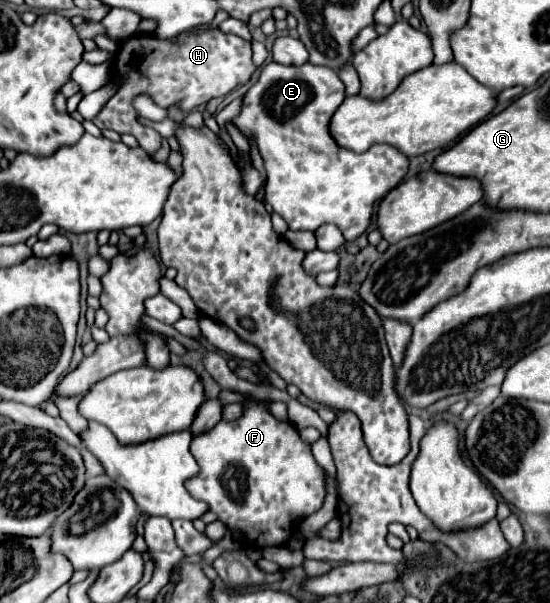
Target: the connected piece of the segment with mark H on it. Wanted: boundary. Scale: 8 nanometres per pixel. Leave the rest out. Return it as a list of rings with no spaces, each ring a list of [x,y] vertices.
[[[199,31],[198,34],[179,35],[177,41],[161,41],[151,35],[137,35],[123,41],[121,51],[117,53],[115,73],[121,81],[119,91],[107,101],[105,113],[99,113],[92,122],[99,129],[113,129],[117,133],[131,133],[139,145],[153,155],[161,145],[161,135],[149,127],[141,127],[137,123],[137,113],[131,105],[137,93],[147,93],[159,107],[169,107],[179,103],[183,109],[193,109],[197,105],[205,105],[209,99],[229,93],[233,87],[243,85],[255,71],[251,63],[251,43],[237,37],[213,31]]]

